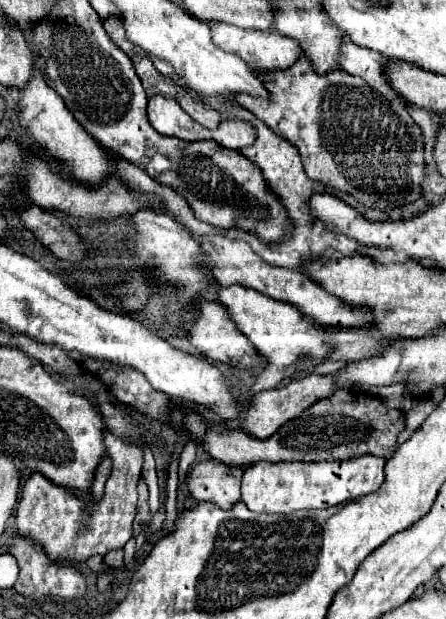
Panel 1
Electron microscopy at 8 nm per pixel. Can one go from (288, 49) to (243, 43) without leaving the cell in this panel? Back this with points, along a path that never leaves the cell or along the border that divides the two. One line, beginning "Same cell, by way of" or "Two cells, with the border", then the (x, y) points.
Same cell, by way of (266, 43)

